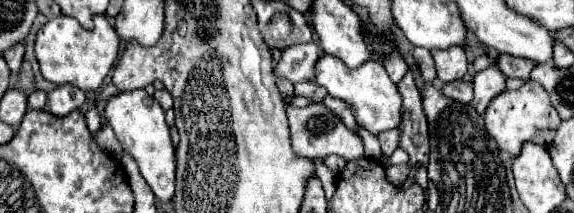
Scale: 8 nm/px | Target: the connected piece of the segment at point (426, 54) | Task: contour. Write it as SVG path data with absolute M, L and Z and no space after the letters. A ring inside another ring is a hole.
M415 48L413 56L415 56L415 62L419 64L423 80L433 82L435 80L435 60L433 60L431 52L427 48Z

